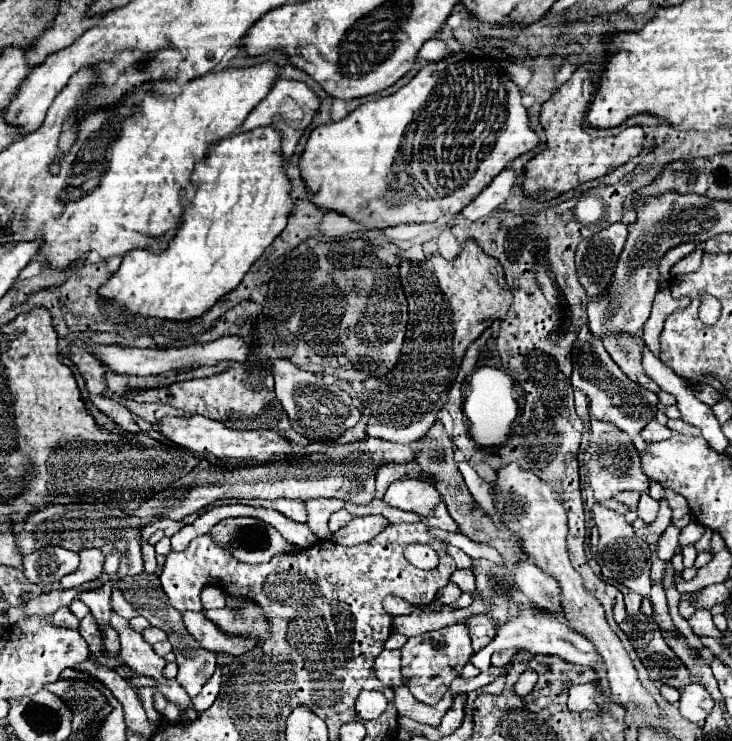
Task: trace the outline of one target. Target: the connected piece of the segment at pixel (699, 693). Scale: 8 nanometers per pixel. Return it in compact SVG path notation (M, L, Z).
M694 682L682 690L682 696L678 702L680 714L696 724L702 724L706 720L712 706L714 706L712 696L706 692L706 688L702 688L700 684L694 684Z

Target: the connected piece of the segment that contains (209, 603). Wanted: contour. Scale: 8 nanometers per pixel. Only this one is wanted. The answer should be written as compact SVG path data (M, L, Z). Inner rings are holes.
M206 586L206 590L202 590L202 606L204 608L224 608L224 592L220 586Z

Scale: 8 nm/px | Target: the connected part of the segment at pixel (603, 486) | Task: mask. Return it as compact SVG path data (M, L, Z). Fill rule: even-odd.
M592 420L590 432L592 432L592 440L590 440L592 458L588 462L588 472L590 472L588 478L590 478L590 486L594 490L594 498L600 502L600 498L608 496L608 490L649 493L650 480L646 478L646 474L640 466L640 454L636 452L632 440L616 426L612 426L608 422L600 422L600 420Z

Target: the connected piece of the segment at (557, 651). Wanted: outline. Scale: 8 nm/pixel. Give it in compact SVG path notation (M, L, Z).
M518 604L516 608L516 614L514 618L510 618L496 634L496 638L486 646L482 648L480 652L476 652L472 656L472 664L478 668L478 670L486 670L490 666L490 656L498 650L506 650L506 648L514 648L514 650L526 650L526 652L532 652L532 654L554 654L554 656L560 656L562 660L566 662L572 662L572 664L586 664L586 666L592 666L594 670L598 670L602 674L602 660L598 658L594 646L582 638L580 634L572 632L568 628L568 624L562 622L560 616L548 612L548 610L542 610L542 608L536 608L532 604Z

